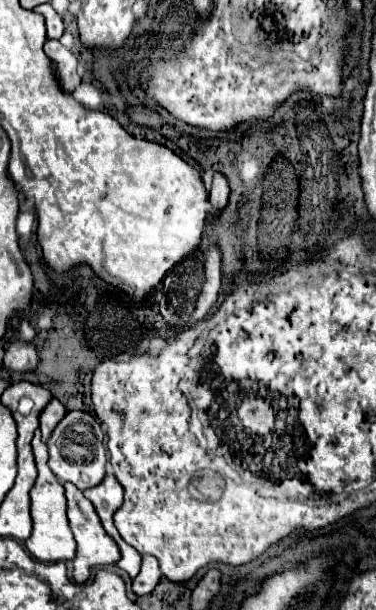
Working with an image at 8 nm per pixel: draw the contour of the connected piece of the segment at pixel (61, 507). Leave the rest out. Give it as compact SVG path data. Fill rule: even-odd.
M40 429L34 433L32 439L32 451L34 451L34 459L36 459L36 467L38 467L38 479L36 485L32 487L32 505L30 505L30 513L32 513L32 535L26 539L26 549L28 553L42 561L42 563L54 563L54 561L70 561L72 555L76 553L76 541L66 517L66 497L64 497L64 487L62 483L56 479L56 475L52 475L52 469L48 467L48 449L40 439Z

